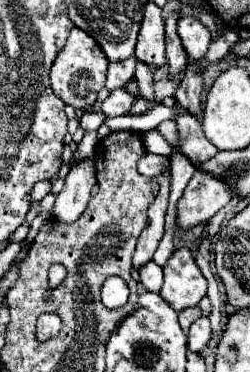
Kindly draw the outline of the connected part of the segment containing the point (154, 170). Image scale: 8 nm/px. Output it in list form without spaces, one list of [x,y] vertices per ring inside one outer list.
[[[146,154],[144,158],[140,158],[138,162],[138,170],[148,176],[148,178],[158,178],[162,172],[166,172],[170,166],[170,160],[164,156],[154,156],[154,154]]]

